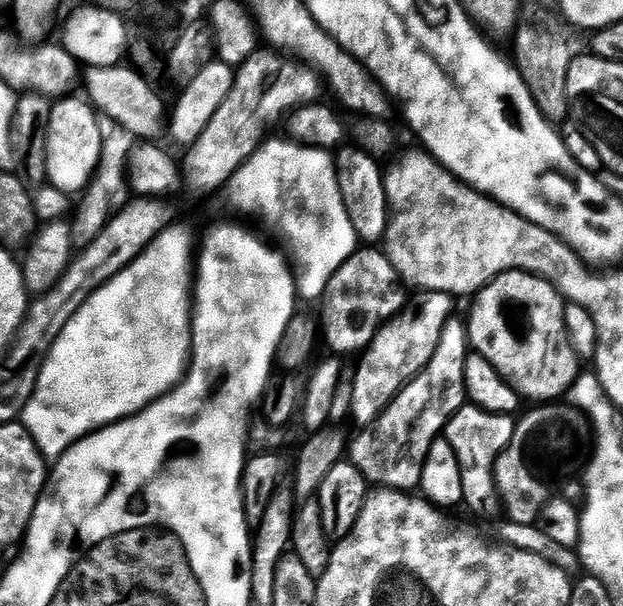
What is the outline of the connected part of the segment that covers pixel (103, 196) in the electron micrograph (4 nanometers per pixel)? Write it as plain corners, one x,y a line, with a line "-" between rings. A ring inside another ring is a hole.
97,112
96,123
99,124
101,139
100,163
94,172
94,178
81,196
76,217
71,220
72,245
77,252
87,249
96,239
100,231
109,221
112,213
110,203
112,199
128,187
128,164
131,151
134,149
136,139
122,123
107,113

